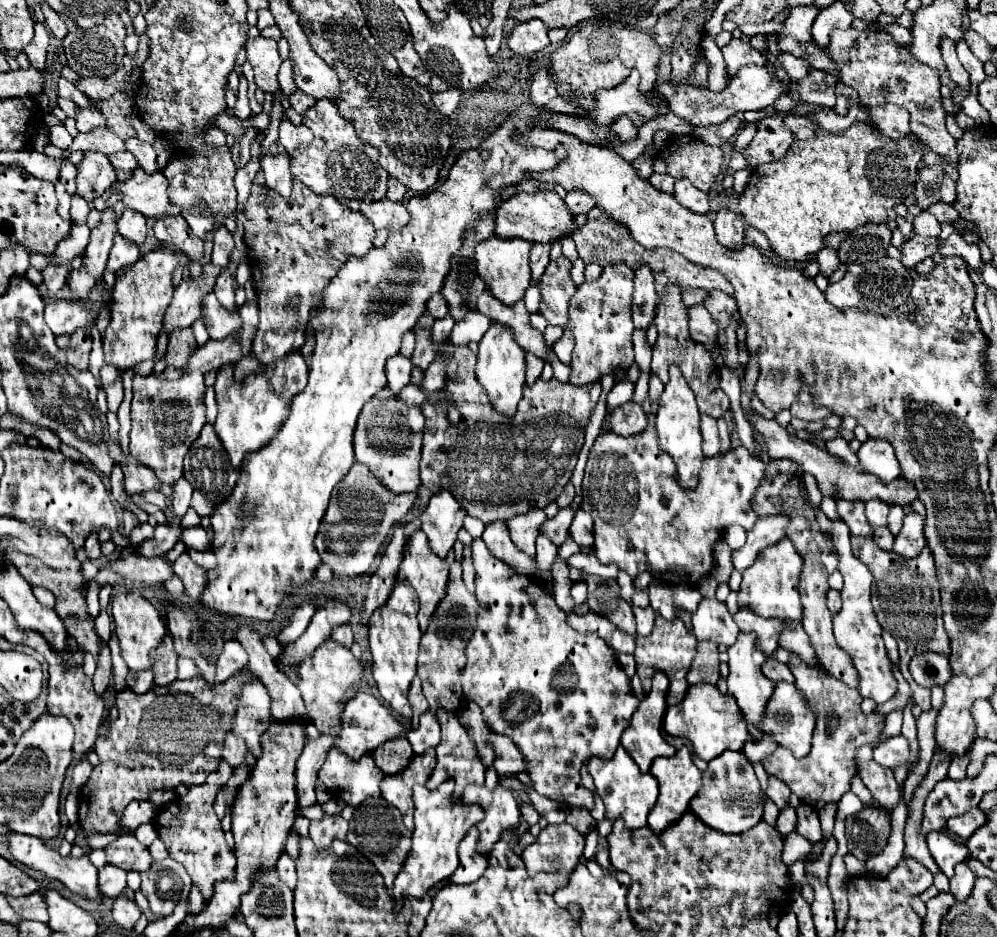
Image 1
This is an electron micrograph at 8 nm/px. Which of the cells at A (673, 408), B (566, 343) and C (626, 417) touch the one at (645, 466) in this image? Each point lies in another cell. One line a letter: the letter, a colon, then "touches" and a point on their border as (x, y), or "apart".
A: touches (675, 464)
B: apart
C: touches (628, 435)

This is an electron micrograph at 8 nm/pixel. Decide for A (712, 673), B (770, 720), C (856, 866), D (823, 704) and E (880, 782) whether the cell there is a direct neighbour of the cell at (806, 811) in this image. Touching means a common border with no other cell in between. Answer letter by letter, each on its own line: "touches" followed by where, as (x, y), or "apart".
A: apart
B: apart
C: apart
D: touches (811, 806)
E: apart

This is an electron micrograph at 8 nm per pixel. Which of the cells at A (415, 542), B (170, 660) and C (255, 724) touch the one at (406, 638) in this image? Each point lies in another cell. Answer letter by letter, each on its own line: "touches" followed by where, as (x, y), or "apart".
A: touches (417, 600)
B: apart
C: apart

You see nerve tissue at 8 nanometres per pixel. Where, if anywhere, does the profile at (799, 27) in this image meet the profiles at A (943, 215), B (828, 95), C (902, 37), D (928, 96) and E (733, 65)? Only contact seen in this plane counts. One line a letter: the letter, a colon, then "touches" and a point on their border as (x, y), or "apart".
A: apart
B: touches (825, 70)
C: apart
D: touches (835, 60)
E: apart

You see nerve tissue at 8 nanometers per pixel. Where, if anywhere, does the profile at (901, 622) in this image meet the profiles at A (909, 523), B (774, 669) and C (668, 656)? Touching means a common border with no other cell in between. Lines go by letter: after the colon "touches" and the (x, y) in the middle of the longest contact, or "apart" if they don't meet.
A: touches (907, 557)
B: apart
C: apart

